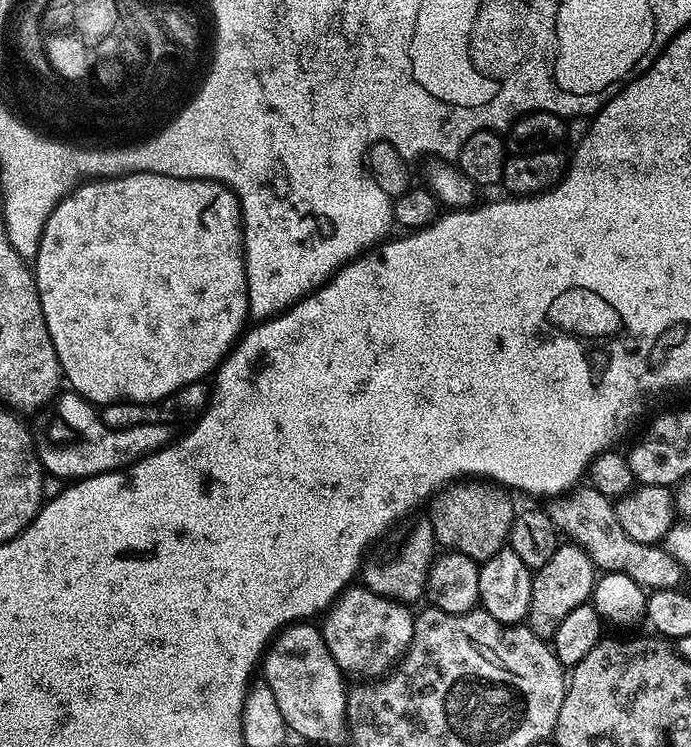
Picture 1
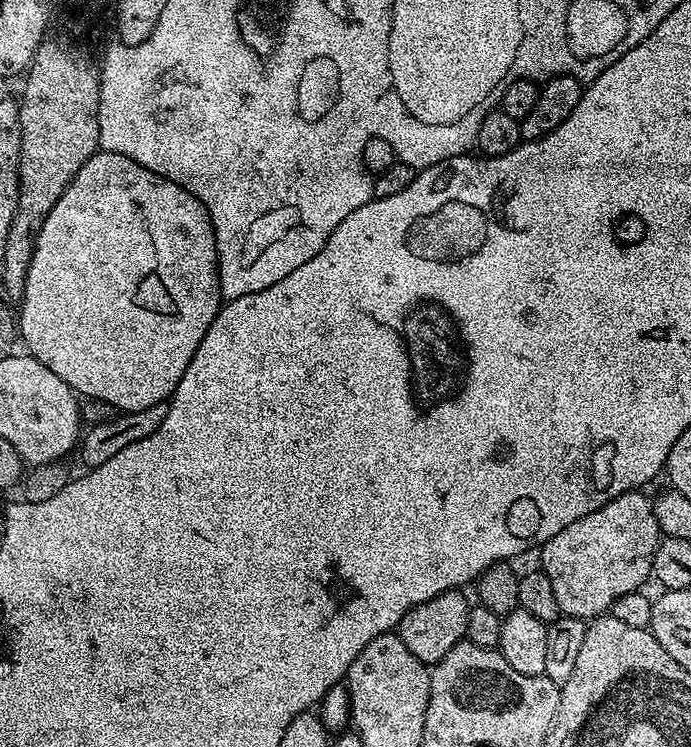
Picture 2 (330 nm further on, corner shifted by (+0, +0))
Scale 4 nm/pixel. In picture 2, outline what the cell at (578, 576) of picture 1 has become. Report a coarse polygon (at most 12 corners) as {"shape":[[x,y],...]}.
{"shape":[[643,491],[539,545],[561,613],[585,622],[652,576]]}

